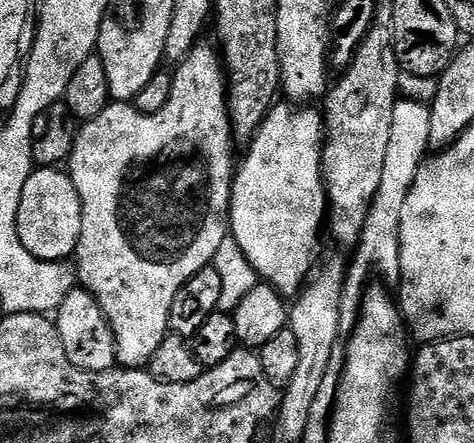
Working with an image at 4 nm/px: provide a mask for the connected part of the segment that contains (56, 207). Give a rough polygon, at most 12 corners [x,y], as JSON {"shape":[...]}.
{"shape":[[35,167],[20,194],[28,254],[66,262],[82,229],[80,194],[57,167]]}

